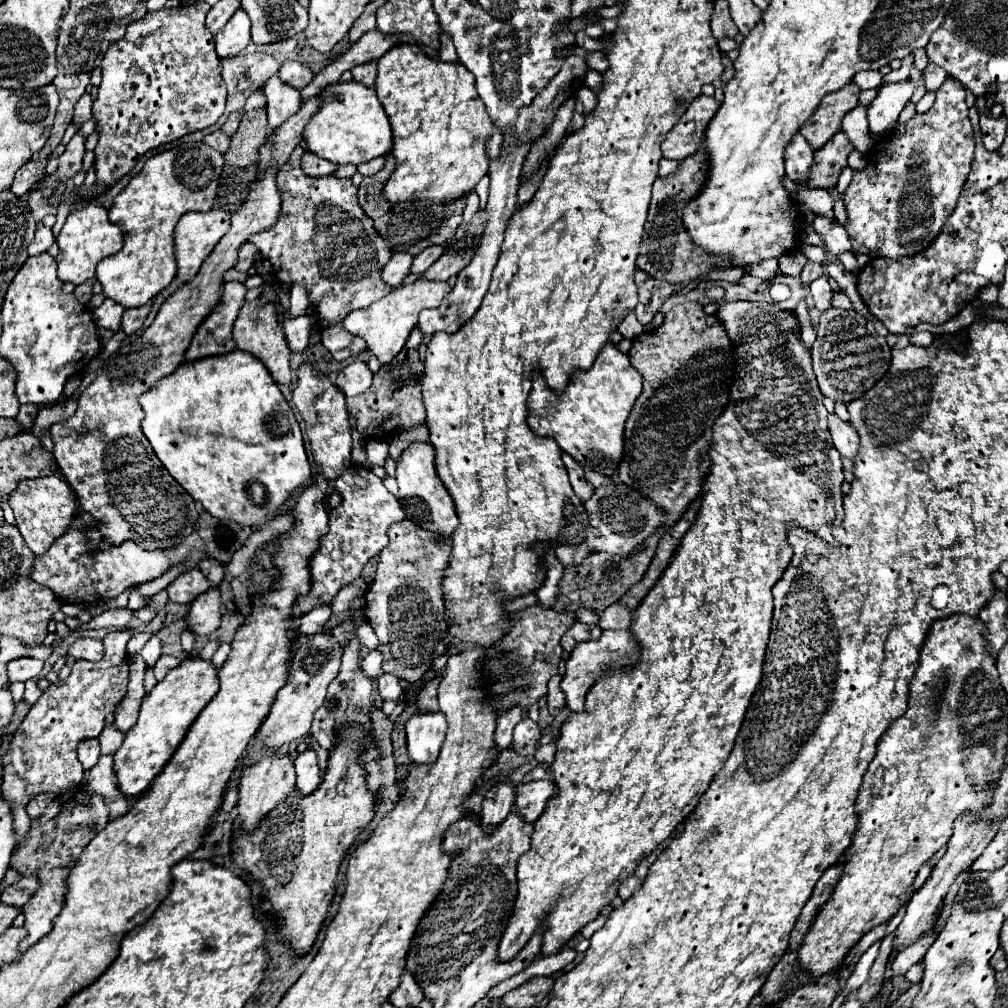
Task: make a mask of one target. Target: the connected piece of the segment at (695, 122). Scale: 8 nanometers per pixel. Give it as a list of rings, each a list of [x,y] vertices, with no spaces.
[[[697,96],[681,120],[671,128],[665,142],[661,144],[663,158],[669,160],[685,160],[695,154],[703,144],[703,132],[711,122],[713,114],[719,110],[719,102],[709,96]]]

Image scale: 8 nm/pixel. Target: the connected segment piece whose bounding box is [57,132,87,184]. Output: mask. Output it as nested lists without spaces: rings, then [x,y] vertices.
[[[75,134],[71,138],[71,142],[67,144],[65,152],[59,156],[59,178],[61,178],[61,184],[65,184],[67,180],[71,180],[77,170],[81,170],[81,162],[83,162],[83,156],[85,156],[85,134]]]

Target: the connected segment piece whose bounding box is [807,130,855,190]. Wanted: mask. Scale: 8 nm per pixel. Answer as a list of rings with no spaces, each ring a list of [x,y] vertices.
[[[839,130],[823,148],[815,152],[815,164],[811,164],[809,172],[809,188],[825,188],[831,190],[837,186],[841,170],[847,166],[847,156],[855,150],[851,140],[843,130]]]

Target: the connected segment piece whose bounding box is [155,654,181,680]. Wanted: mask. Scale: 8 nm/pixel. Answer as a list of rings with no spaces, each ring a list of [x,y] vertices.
[[[161,656],[159,660],[157,660],[157,664],[155,664],[155,678],[157,680],[163,680],[165,678],[165,674],[169,672],[169,670],[173,670],[173,668],[177,668],[181,664],[181,660],[179,658],[173,658],[173,656]]]

